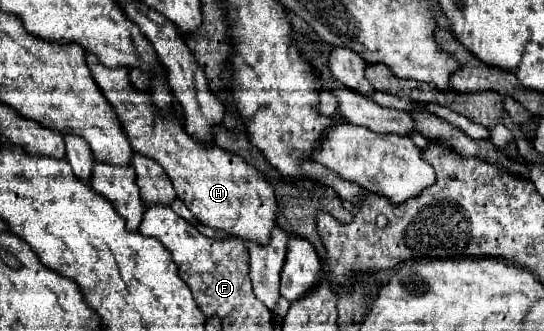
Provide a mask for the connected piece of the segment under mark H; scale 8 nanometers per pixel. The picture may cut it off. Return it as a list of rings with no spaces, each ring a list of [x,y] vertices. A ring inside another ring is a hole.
[[[87,54],[87,62],[91,66],[91,74],[111,102],[117,112],[123,130],[131,142],[131,148],[161,164],[165,174],[169,176],[177,196],[185,202],[185,206],[195,214],[195,218],[211,228],[225,230],[229,236],[237,236],[243,240],[251,240],[255,244],[267,246],[271,240],[271,230],[277,224],[277,202],[271,184],[241,156],[225,152],[213,146],[201,146],[193,138],[187,136],[183,124],[175,116],[161,118],[151,104],[149,92],[137,92],[127,82],[129,68],[107,68],[95,56]]]

